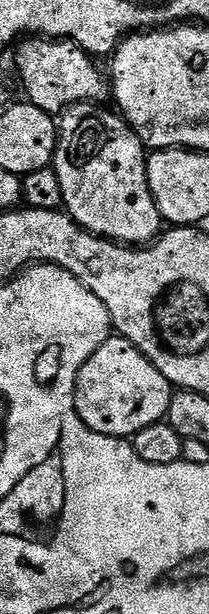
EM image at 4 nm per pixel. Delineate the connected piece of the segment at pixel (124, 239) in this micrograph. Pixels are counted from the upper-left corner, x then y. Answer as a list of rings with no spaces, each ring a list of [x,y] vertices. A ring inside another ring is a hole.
[[[87,103],[84,105],[74,105],[65,113],[61,114],[60,120],[57,122],[58,127],[58,146],[54,152],[53,169],[60,179],[60,191],[62,192],[62,203],[65,212],[69,213],[70,218],[75,221],[82,229],[87,229],[90,233],[96,234],[97,237],[104,237],[107,241],[117,241],[119,245],[129,245],[131,247],[145,247],[158,240],[164,229],[164,222],[160,211],[156,207],[156,199],[152,199],[152,191],[148,187],[148,171],[146,170],[146,159],[148,150],[143,145],[142,140],[136,135],[136,131],[130,128],[130,124],[126,122],[126,118],[117,112],[102,109],[101,104]]]

